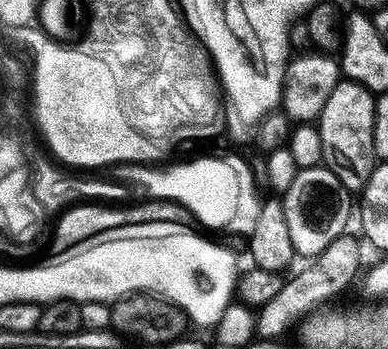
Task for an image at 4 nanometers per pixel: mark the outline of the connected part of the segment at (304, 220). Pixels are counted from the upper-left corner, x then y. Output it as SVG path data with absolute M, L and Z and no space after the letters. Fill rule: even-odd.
M324 167L316 169L298 169L295 183L283 195L287 227L291 234L294 254L301 259L311 259L324 251L339 235L349 228L349 216L354 216L355 201L350 190L346 189L339 179Z

